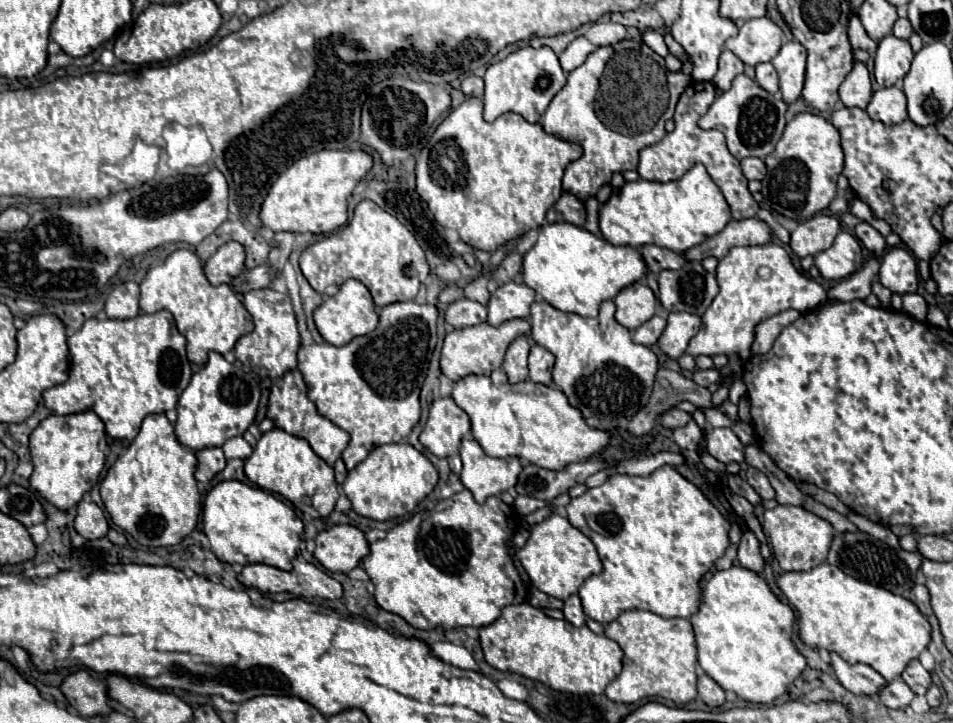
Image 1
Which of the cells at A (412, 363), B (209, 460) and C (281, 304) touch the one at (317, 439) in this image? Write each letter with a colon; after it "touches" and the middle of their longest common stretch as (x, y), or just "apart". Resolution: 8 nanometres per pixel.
A: touches (320, 413)
B: apart
C: touches (284, 373)

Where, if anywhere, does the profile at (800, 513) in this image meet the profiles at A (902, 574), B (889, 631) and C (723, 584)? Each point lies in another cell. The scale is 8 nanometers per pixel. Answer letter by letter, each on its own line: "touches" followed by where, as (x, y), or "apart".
A: touches (830, 546)
B: touches (805, 570)
C: apart

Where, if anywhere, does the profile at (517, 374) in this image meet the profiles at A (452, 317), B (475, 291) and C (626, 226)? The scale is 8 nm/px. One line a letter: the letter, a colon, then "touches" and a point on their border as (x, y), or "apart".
A: apart
B: apart
C: apart

